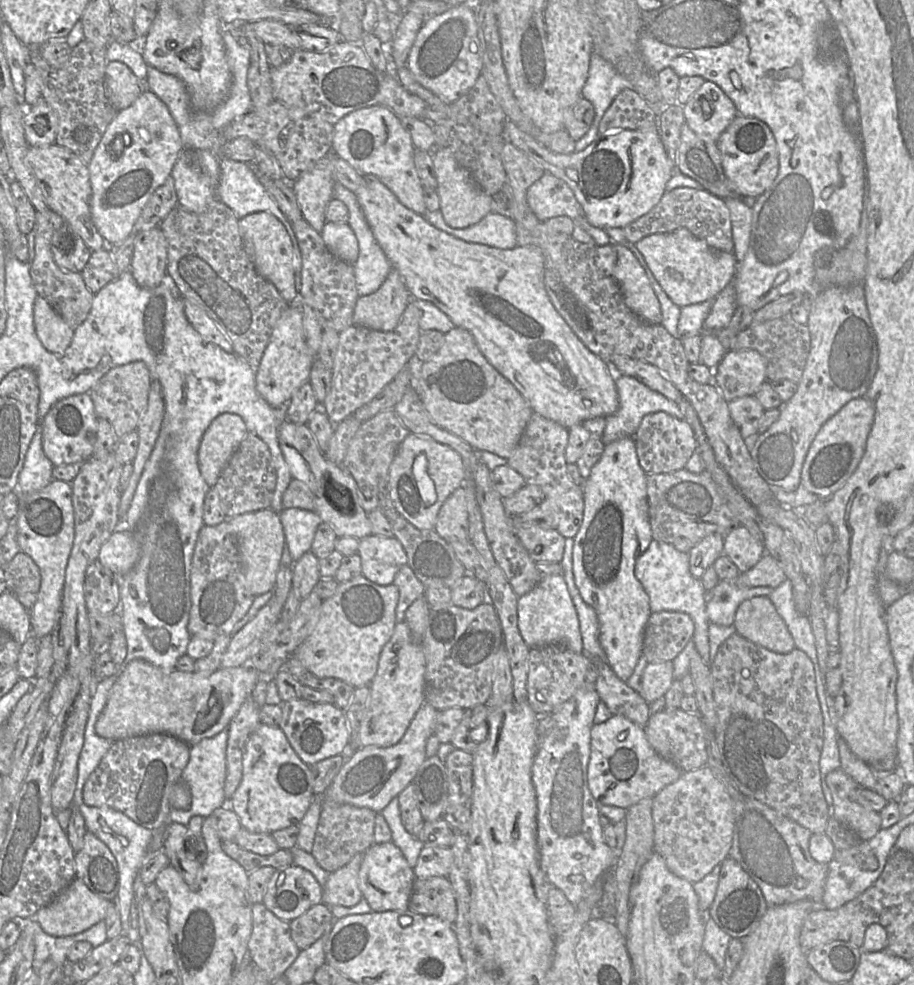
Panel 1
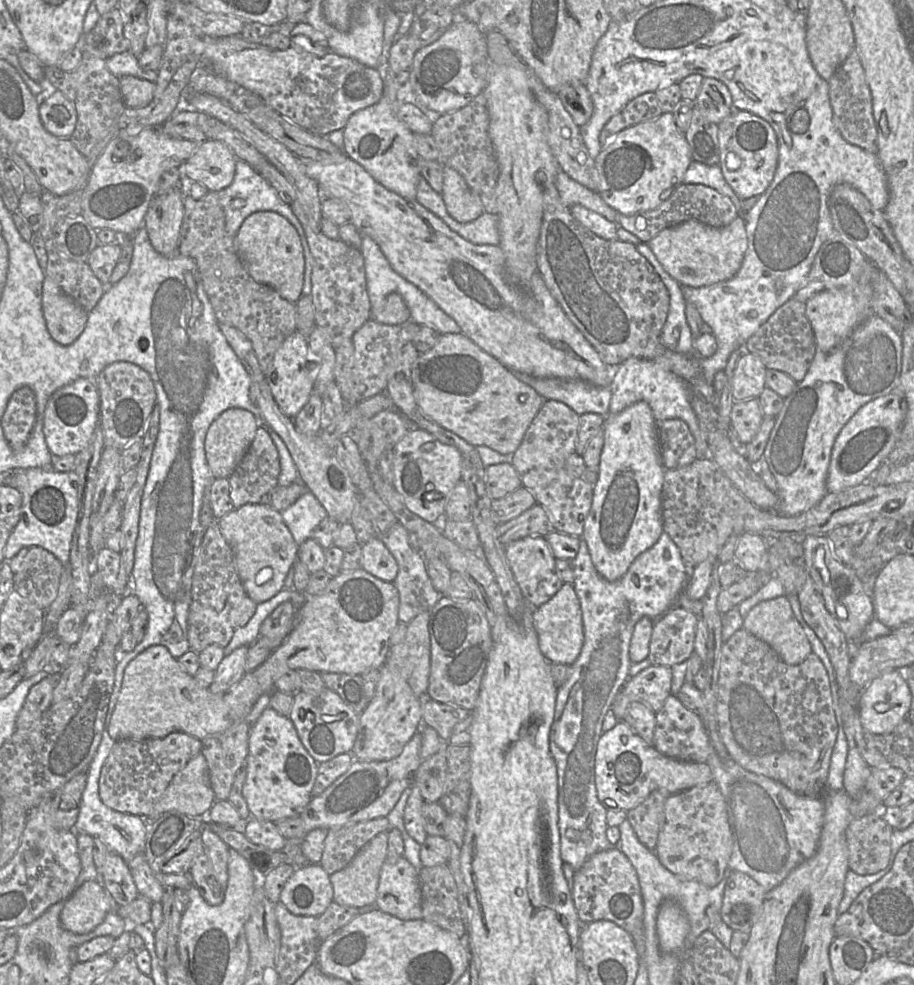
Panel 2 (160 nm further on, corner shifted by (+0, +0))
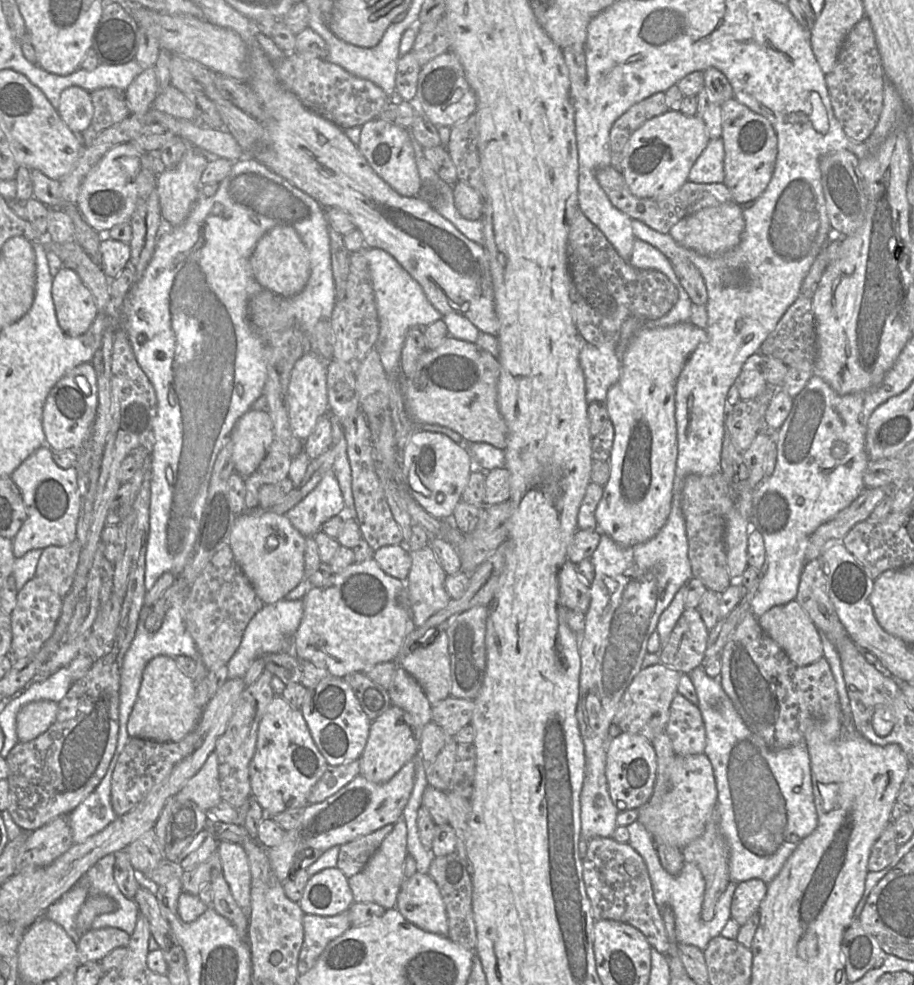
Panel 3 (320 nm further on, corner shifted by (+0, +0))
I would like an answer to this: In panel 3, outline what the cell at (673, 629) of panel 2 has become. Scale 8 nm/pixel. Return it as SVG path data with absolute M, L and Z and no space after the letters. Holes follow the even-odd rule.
M686 609L673 628L668 642L659 651L660 663L681 674L690 674L702 664L710 631L697 609Z

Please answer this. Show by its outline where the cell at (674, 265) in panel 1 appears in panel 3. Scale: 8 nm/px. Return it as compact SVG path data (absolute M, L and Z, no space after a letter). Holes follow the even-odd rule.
M731 200L717 206L703 208L682 218L672 226L668 234L677 244L687 249L701 255L714 256L738 246L744 227L745 223L741 206Z

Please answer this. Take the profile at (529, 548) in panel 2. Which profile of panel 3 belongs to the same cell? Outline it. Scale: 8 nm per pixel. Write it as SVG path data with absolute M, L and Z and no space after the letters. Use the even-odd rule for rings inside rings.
M568 559L558 572L559 604L564 609L583 614L590 605L589 584L579 576L576 565Z

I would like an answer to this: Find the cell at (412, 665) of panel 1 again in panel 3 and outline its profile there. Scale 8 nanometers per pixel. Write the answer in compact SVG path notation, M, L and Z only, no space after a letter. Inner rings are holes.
M392 705L371 723L365 749L359 758L360 775L374 783L389 781L406 763L420 757L422 730L422 725L413 715Z

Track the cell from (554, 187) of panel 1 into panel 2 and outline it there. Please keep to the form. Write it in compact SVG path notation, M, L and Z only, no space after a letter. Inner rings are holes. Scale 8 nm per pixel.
M560 170L557 173L555 186L560 200L565 206L570 208L580 204L617 224L616 210L608 206L598 193L575 181L564 171Z

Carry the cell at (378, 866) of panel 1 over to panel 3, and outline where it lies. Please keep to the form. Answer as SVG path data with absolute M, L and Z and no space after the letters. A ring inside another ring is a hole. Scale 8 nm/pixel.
M416 872L403 881L395 908L415 926L447 936L445 904L437 884L428 873Z

